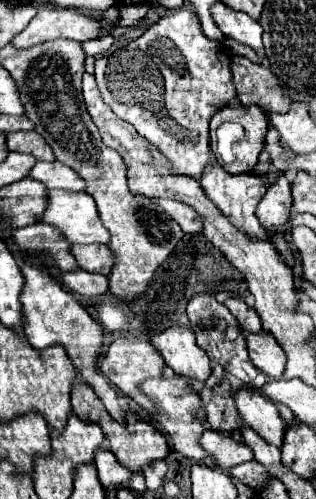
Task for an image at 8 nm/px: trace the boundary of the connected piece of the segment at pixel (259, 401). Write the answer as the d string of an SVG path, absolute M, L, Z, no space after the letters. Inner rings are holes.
M244 386L236 390L234 402L242 420L252 430L256 430L266 442L272 442L272 446L282 446L286 422L280 418L278 408L268 398L258 394L256 388Z

